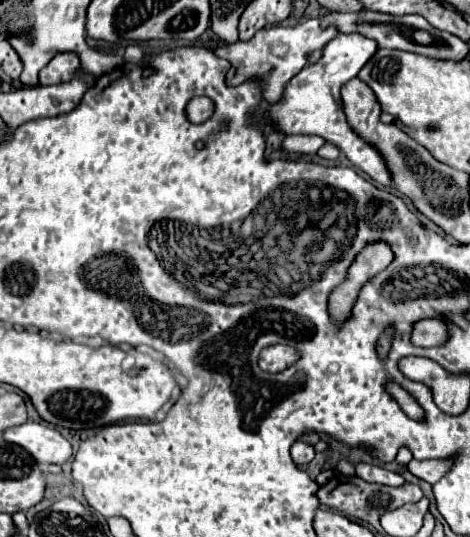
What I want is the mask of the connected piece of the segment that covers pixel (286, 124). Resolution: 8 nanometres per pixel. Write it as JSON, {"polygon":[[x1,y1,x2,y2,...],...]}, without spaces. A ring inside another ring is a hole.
{"polygon":[[357,32,339,34,323,48,323,56,315,64,305,66,297,76,293,76,287,82,283,98,279,100,277,106,273,106,269,118,273,120,275,128,283,130,285,134,323,136,327,142,335,144,353,166,357,166,367,176,371,176,371,180,375,180,383,186,393,186,393,178,391,178,385,158,379,154,379,150,375,146,365,142,359,134,355,134,349,128,343,111,343,102,341,102,341,86,345,82,349,82,351,78,355,78,375,52,377,52,375,40,371,40,363,34,357,34]]}

